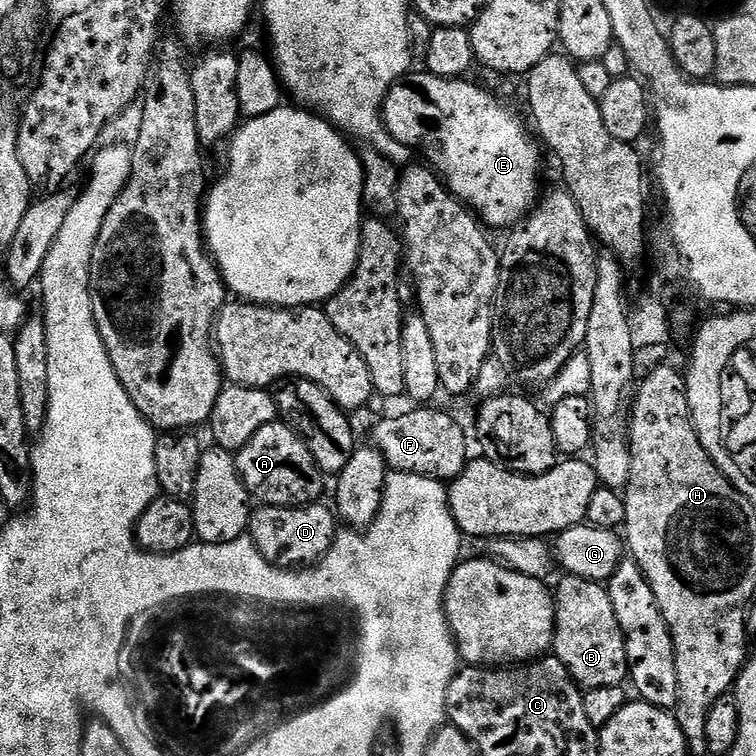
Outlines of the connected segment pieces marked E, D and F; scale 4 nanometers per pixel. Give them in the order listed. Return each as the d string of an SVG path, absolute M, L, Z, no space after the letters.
M417 70L409 71L407 76L402 77L401 80L397 80L395 86L386 94L386 98L384 99L384 125L388 127L388 133L394 138L398 138L398 142L402 142L407 148L418 150L418 152L420 148L421 154L425 156L421 157L439 173L446 185L447 191L451 192L457 200L466 202L469 209L471 209L489 229L505 228L505 230L508 230L519 224L520 221L532 211L538 200L536 179L540 176L540 152L542 153L542 148L538 143L537 137L530 131L529 125L527 123L524 125L498 97L491 96L486 89L479 88L476 84L471 84L471 79L436 76L427 70L421 70L421 72L416 71Z
M324 502L301 504L299 508L283 508L273 504L257 507L248 521L250 539L277 568L292 570L297 566L311 566L328 553L336 540L338 516L329 505L328 508Z
M416 406L413 412L404 412L401 416L388 416L376 424L372 432L371 443L384 455L392 472L413 472L419 476L429 476L441 482L456 480L470 459L468 436L464 428L448 412L439 412L436 406Z

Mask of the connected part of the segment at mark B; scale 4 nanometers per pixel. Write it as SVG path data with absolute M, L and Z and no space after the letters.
M564 574L561 577L560 585L554 588L556 636L552 640L552 652L556 659L566 666L581 689L623 685L628 680L628 659L624 635L618 626L607 587L577 576Z

